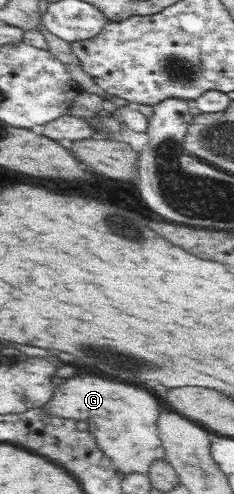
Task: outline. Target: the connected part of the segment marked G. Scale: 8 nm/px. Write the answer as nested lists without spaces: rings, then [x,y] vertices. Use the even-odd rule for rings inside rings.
[[[99,376],[67,378],[65,384],[55,388],[55,394],[43,406],[49,414],[71,422],[88,422],[95,442],[111,460],[116,471],[125,475],[139,473],[147,475],[156,461],[166,460],[164,446],[158,435],[159,402],[153,394],[143,388],[129,384],[117,384]]]

